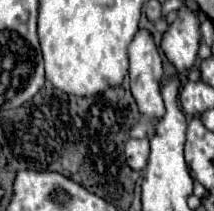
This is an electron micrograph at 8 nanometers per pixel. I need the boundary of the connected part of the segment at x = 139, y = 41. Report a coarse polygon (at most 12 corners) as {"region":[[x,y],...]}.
{"region":[[141,28],[129,44],[131,92],[141,114],[165,114],[163,78],[153,34]]}

